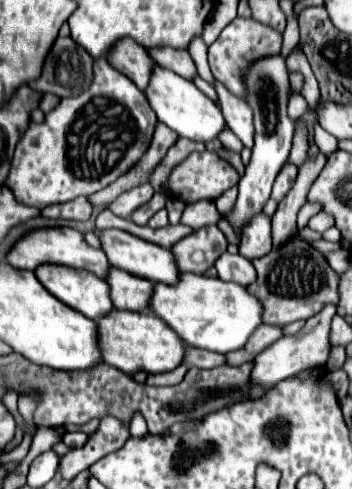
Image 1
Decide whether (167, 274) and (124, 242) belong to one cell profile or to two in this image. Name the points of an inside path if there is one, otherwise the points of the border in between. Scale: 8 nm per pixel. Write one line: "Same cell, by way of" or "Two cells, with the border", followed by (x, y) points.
Same cell, by way of (148, 253)

